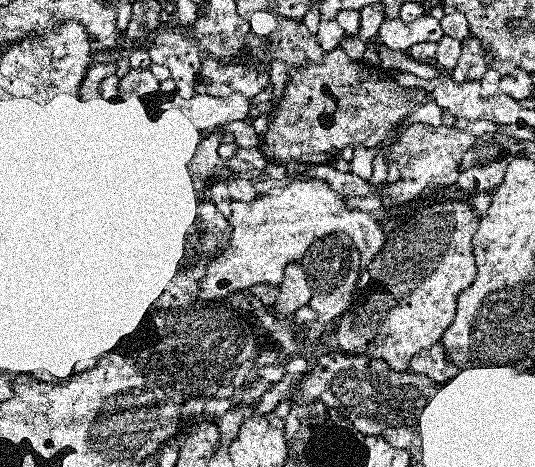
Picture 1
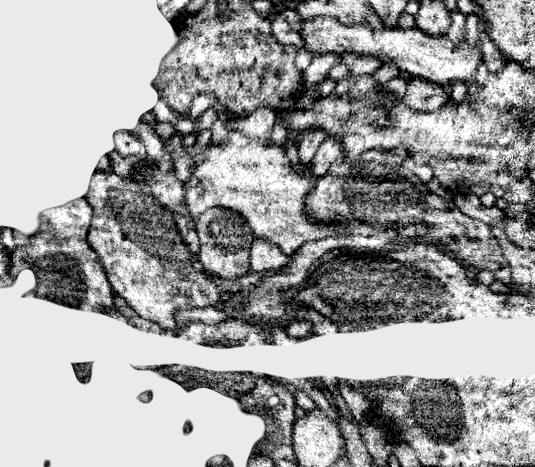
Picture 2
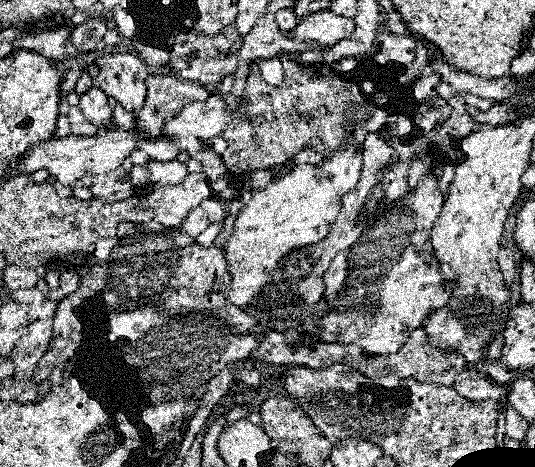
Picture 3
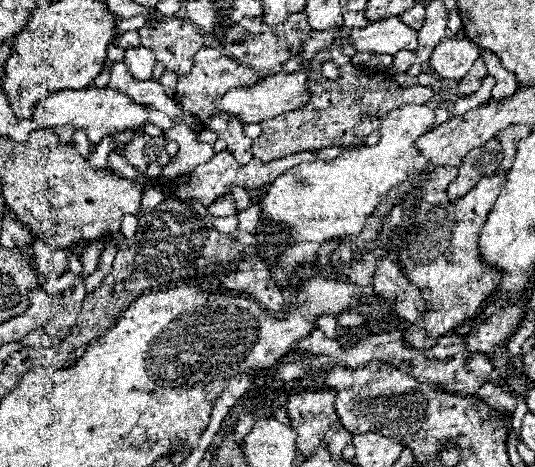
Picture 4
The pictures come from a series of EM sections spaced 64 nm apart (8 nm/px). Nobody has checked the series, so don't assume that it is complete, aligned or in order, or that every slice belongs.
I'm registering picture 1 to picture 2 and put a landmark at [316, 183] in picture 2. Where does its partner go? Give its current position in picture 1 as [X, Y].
[235, 225]

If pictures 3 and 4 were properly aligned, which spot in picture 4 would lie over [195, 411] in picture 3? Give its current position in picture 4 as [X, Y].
[218, 402]

